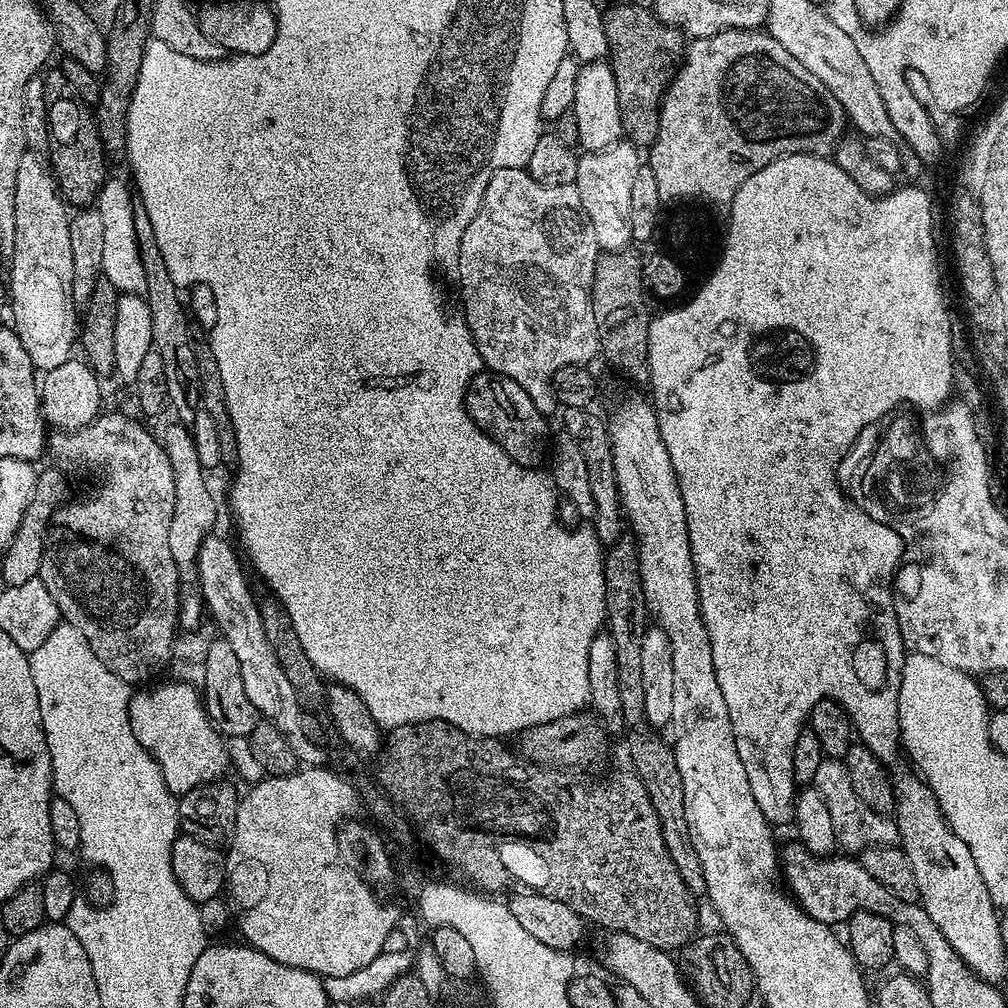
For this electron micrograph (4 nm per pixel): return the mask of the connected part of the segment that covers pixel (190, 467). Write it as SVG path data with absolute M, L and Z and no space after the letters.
M173 422L164 428L162 443L166 450L166 458L170 458L170 466L174 470L174 486L176 501L172 507L172 517L168 527L170 554L174 558L181 581L196 580L196 559L202 542L213 531L216 524L216 500L210 489L204 485L206 470L200 465L196 443L191 431L180 422Z

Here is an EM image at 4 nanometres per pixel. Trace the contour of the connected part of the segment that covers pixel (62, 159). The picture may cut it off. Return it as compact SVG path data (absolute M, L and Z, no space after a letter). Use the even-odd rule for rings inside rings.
M49 87L46 95L48 101L48 147L46 149L46 160L50 165L52 175L56 178L56 186L60 189L60 195L72 206L88 206L97 199L102 190L105 180L109 179L110 161L104 154L104 147L100 141L100 135L96 129L93 113L85 105L81 104L75 96L65 94L60 96L56 88Z

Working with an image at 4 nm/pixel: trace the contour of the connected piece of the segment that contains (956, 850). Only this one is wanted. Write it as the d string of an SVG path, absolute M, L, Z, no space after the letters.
M915 771L895 777L896 810L894 819L900 831L899 843L914 866L914 878L918 881L919 903L924 905L938 930L954 946L977 976L989 982L1000 982L1004 976L1006 949L1000 937L1000 916L990 898L982 874L970 854L970 846L954 834L940 809L940 799L932 792L931 783L925 782Z

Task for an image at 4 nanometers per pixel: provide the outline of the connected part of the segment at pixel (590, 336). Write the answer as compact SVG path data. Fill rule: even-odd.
M503 167L502 170L492 172L491 180L483 193L479 212L471 219L469 226L466 226L466 231L462 234L462 240L459 242L459 254L456 257L456 263L458 263L458 282L464 304L462 316L467 322L471 336L474 338L475 348L489 371L500 373L503 376L510 377L512 381L518 382L526 391L526 394L531 396L531 401L534 402L538 412L546 418L552 417L551 415L556 410L558 412L560 408L554 386L556 372L564 365L589 365L590 361L596 356L599 357L601 351L598 326L596 326L592 306L594 270L601 250L594 226L591 225L589 215L582 207L582 198L579 197L576 186L570 184L546 187L538 184L527 169L518 167Z

